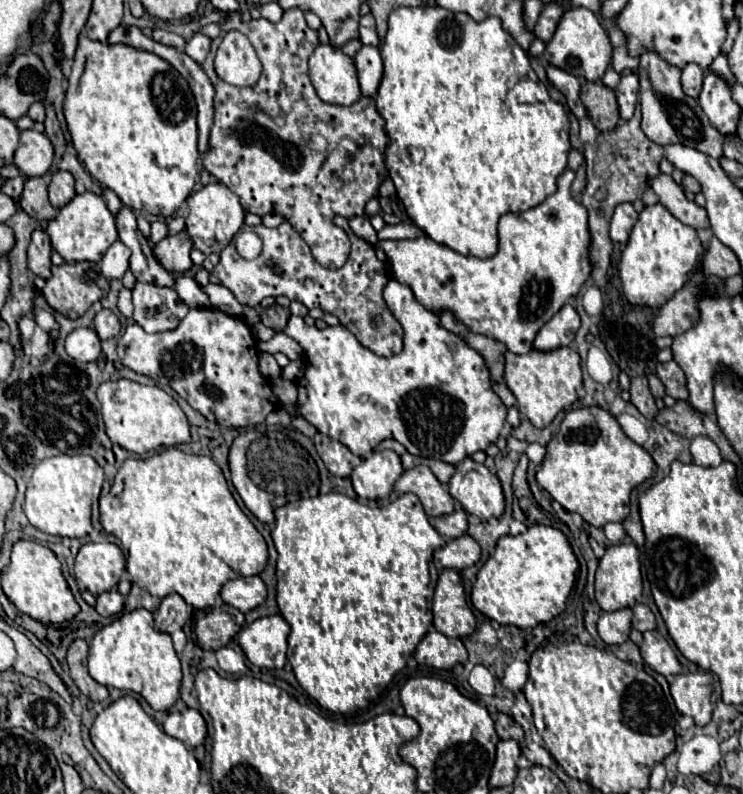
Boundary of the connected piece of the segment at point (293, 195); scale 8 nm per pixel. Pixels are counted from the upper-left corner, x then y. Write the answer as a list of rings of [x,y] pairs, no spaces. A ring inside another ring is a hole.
[[[300,9],[284,11],[280,23],[270,23],[266,19],[244,23],[240,19],[240,13],[232,13],[220,27],[222,31],[216,39],[212,39],[212,49],[202,63],[206,75],[212,79],[216,89],[216,113],[214,125],[210,129],[208,153],[202,161],[204,169],[216,175],[220,183],[224,183],[232,193],[236,193],[248,213],[264,217],[266,213],[276,211],[286,221],[290,221],[292,227],[304,237],[320,265],[324,265],[326,269],[340,269],[348,259],[350,241],[348,235],[332,223],[332,219],[336,215],[342,215],[346,219],[364,215],[366,201],[376,197],[382,179],[388,175],[384,165],[384,151],[388,145],[388,137],[384,133],[384,119],[376,111],[372,97],[360,97],[350,107],[328,105],[320,101],[308,77],[308,57],[318,47],[318,33],[306,25],[304,13]],[[232,29],[242,31],[250,39],[262,61],[264,71],[260,83],[254,87],[228,85],[214,71],[214,55],[220,45],[220,39]],[[312,135],[322,135],[328,141],[324,153],[318,153],[308,147]]]

